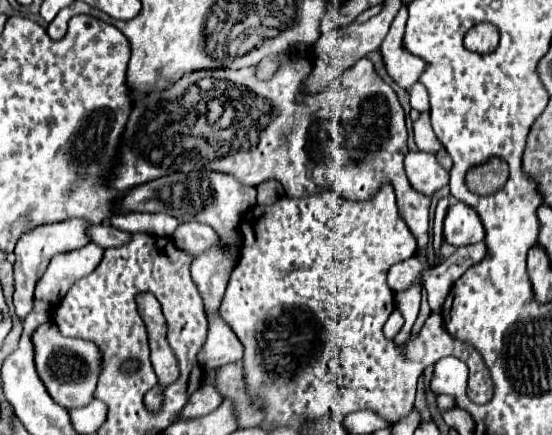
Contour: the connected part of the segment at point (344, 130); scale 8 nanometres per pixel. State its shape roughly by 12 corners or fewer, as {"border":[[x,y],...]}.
{"border":[[368,58],[192,72],[136,100],[110,184],[220,170],[290,198],[390,182],[426,252],[404,110]]}

